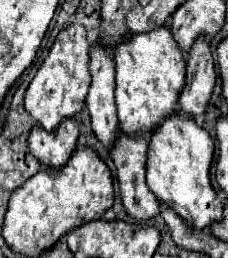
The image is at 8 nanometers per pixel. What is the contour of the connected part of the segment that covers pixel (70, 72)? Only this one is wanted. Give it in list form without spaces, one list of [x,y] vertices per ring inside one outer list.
[[[72,24],[58,32],[54,46],[50,48],[46,60],[40,64],[34,80],[30,82],[24,106],[30,116],[46,130],[54,130],[62,118],[76,116],[84,108],[84,100],[90,86],[90,44],[86,38],[86,28],[82,24]]]

